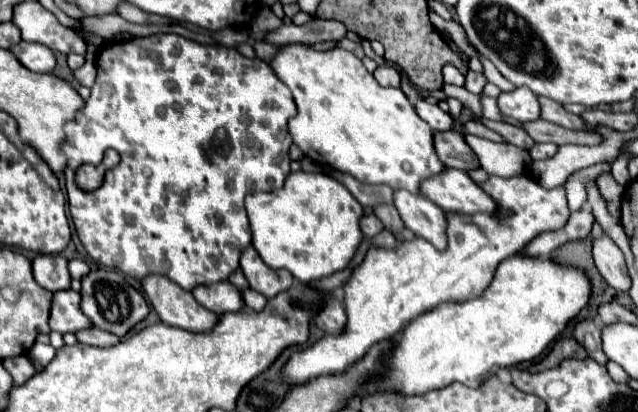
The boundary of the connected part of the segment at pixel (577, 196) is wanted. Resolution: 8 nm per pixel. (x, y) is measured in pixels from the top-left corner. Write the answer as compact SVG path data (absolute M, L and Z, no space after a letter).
M599 163L595 167L589 167L589 169L583 169L583 171L577 171L575 175L571 175L565 183L567 187L567 199L569 199L569 209L575 211L575 209L581 209L585 205L585 185L589 183L589 179L593 179L595 175L601 175L601 173L607 173L611 171L611 167L607 163Z

